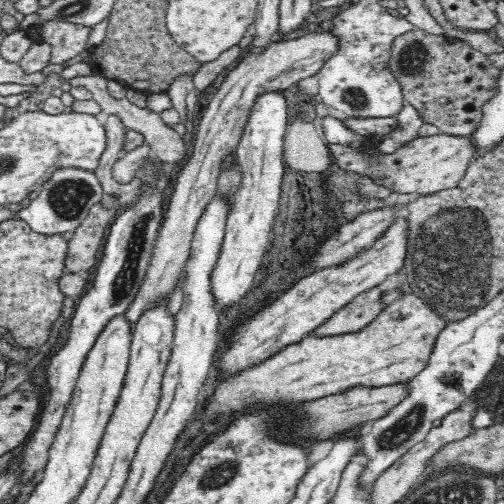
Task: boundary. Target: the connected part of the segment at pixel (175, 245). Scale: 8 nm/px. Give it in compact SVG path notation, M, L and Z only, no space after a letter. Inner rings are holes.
M328 29L312 31L296 38L268 43L263 49L254 51L240 60L228 73L214 96L210 98L208 107L202 110L200 124L194 131L192 156L188 158L182 170L177 170L175 173L174 192L156 238L150 266L138 296L126 310L128 319L132 321L132 328L146 309L176 289L189 256L197 220L217 190L223 158L237 149L257 94L268 89L284 91L293 86L297 80L315 75L338 50L340 50L340 37L334 31Z

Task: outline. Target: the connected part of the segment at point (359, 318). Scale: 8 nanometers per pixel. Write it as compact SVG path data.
M372 287L356 295L346 306L329 316L319 327L311 330L311 336L336 336L358 332L372 322L384 308L381 291Z

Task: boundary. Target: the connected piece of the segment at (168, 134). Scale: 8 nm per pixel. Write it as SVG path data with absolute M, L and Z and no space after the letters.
M99 74L75 77L69 81L72 86L84 86L90 89L93 99L99 104L101 111L118 117L126 130L140 132L140 135L144 136L145 145L150 147L151 154L160 158L162 162L170 164L171 166L177 166L186 158L188 148L186 148L184 138L162 119L161 113L154 112L154 110L147 105L144 106L144 108L140 108L140 106L130 103L126 97L121 99L112 97L107 92L107 79Z

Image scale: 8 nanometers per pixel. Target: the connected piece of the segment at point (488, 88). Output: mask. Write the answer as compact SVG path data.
M416 28L399 34L392 41L387 67L399 81L404 102L414 107L422 123L436 126L441 133L452 136L472 136L480 129L484 104L496 96L498 80L502 76L502 71L485 54L474 50L468 43Z

